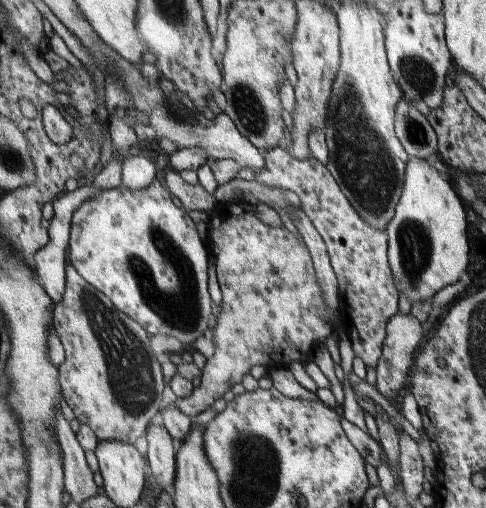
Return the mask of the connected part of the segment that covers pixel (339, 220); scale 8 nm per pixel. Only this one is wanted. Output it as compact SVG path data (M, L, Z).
M284 145L264 151L263 155L266 168L258 172L255 180L259 184L265 184L271 188L293 191L299 196L300 208L309 217L309 220L325 241L330 263L338 280L342 326L351 341L354 354L363 359L363 363L367 367L376 367L379 357L382 355L382 346L387 334L387 323L395 313L399 312L398 298L400 292L394 283L393 273L388 261L388 233L377 227L369 226L368 222L357 214L354 206L341 192L333 175L315 157L309 156L306 159L297 159L289 154Z

